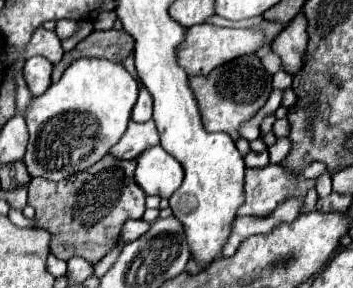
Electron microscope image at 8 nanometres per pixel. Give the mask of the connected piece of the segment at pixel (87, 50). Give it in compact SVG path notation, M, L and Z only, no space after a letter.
M114 28L112 30L94 30L74 50L70 50L62 56L62 60L54 66L52 82L58 82L60 76L64 74L64 70L78 58L96 56L96 58L122 62L132 50L134 50L134 40L124 30L114 30Z

